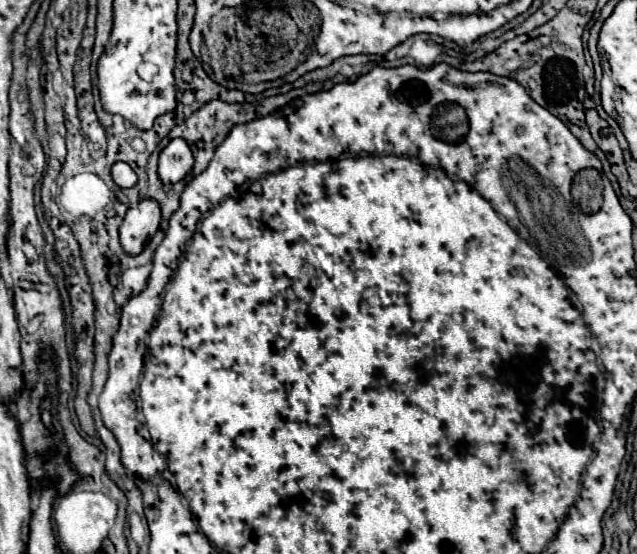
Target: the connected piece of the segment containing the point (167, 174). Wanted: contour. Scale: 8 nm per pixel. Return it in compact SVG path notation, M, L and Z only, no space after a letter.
M172 139L168 147L164 147L164 151L160 153L158 177L166 185L178 183L190 173L192 165L194 165L194 157L192 157L188 143L184 139Z

